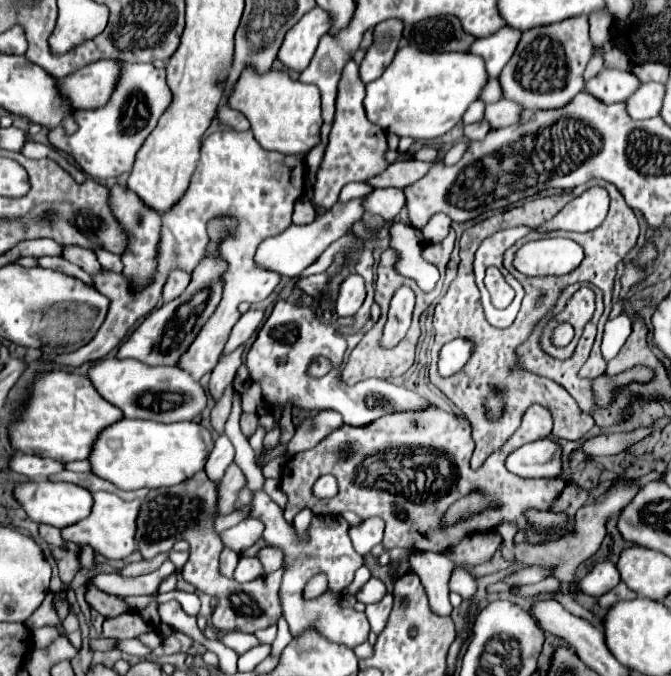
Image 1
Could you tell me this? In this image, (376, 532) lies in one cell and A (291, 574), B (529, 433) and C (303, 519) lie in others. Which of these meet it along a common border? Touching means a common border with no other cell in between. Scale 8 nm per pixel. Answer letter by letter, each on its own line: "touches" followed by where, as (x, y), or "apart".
A: touches (352, 544)
B: touches (382, 521)
C: apart

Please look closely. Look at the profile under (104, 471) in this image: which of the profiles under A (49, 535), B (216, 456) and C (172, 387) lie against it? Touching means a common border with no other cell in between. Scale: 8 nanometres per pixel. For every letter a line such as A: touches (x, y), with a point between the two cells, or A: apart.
A: apart
B: touches (208, 454)
C: touches (156, 421)

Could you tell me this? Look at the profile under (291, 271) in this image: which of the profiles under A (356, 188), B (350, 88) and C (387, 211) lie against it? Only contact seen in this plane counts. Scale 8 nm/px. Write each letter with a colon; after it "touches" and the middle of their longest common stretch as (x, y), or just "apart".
A: touches (351, 199)
B: touches (330, 208)
C: touches (363, 204)

